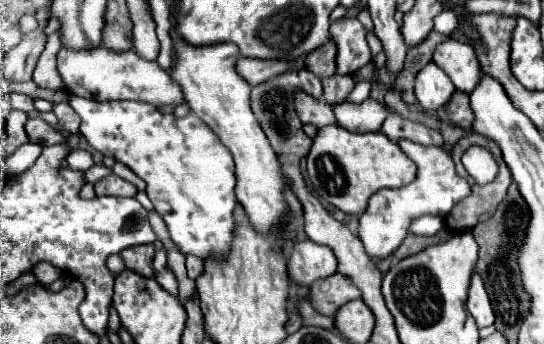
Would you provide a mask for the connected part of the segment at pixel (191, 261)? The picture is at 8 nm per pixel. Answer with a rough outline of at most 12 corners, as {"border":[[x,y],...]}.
{"border":[[186,255],[188,277],[196,279],[204,263],[198,257]]}

